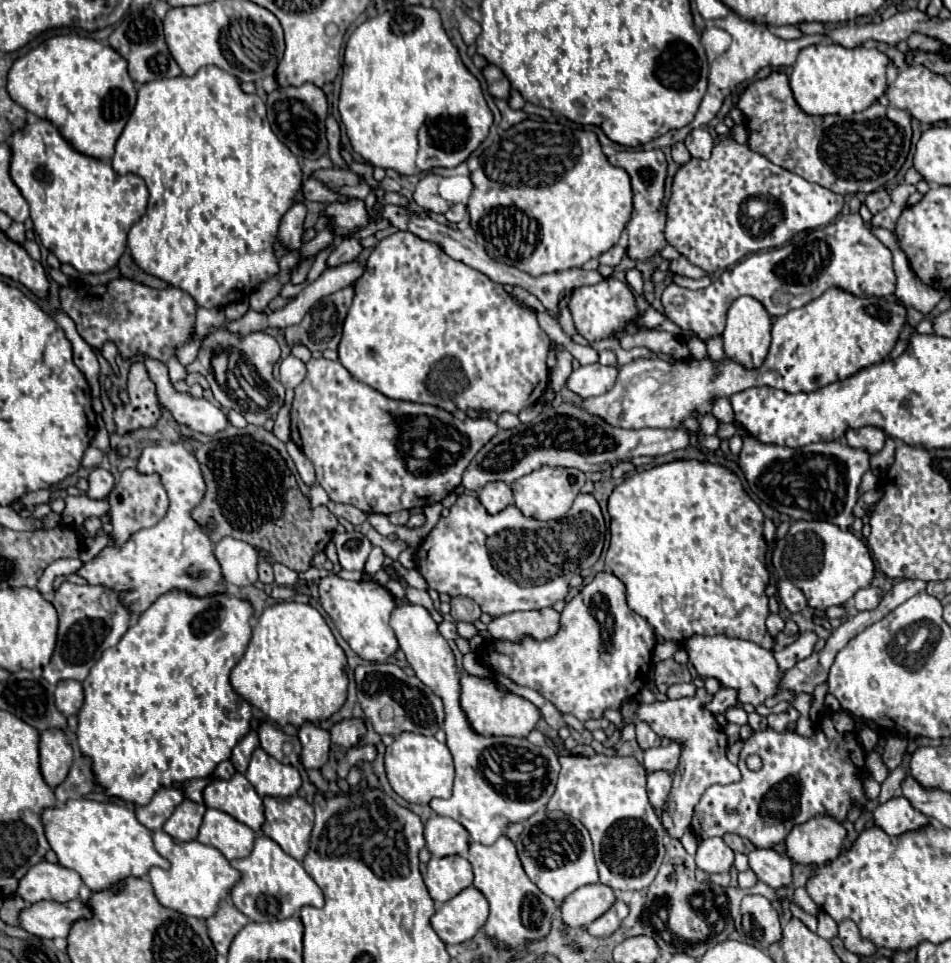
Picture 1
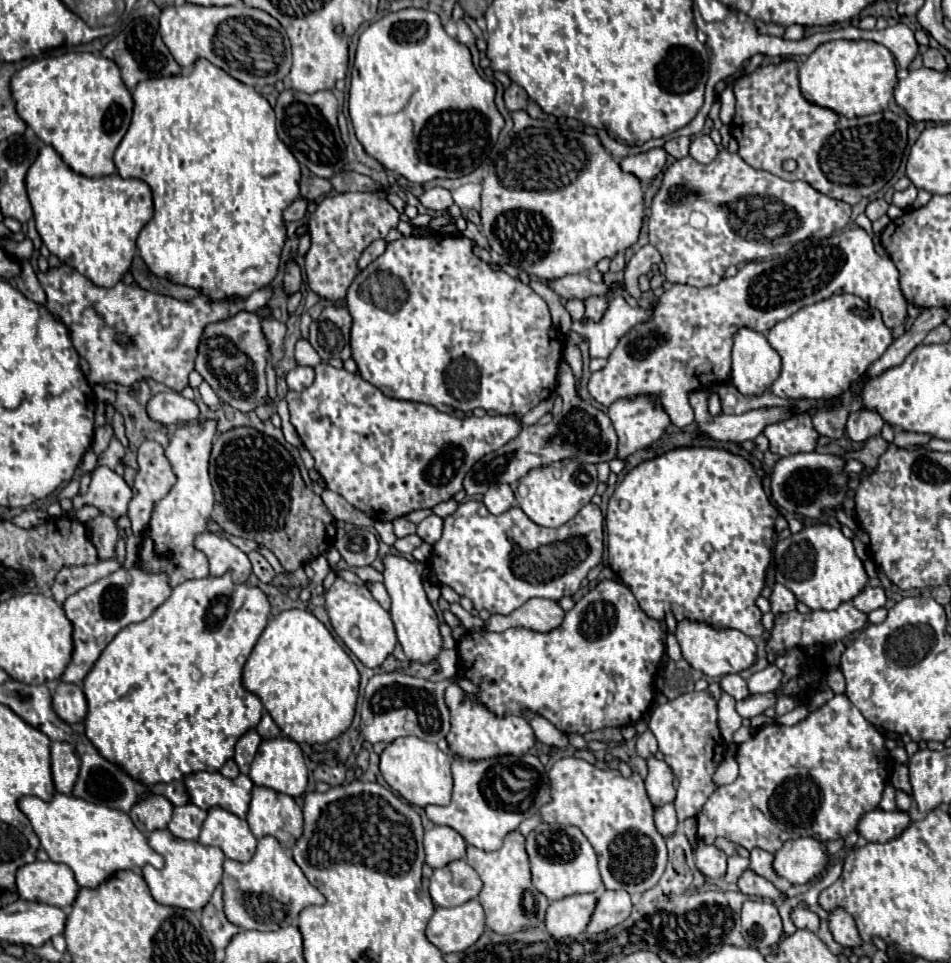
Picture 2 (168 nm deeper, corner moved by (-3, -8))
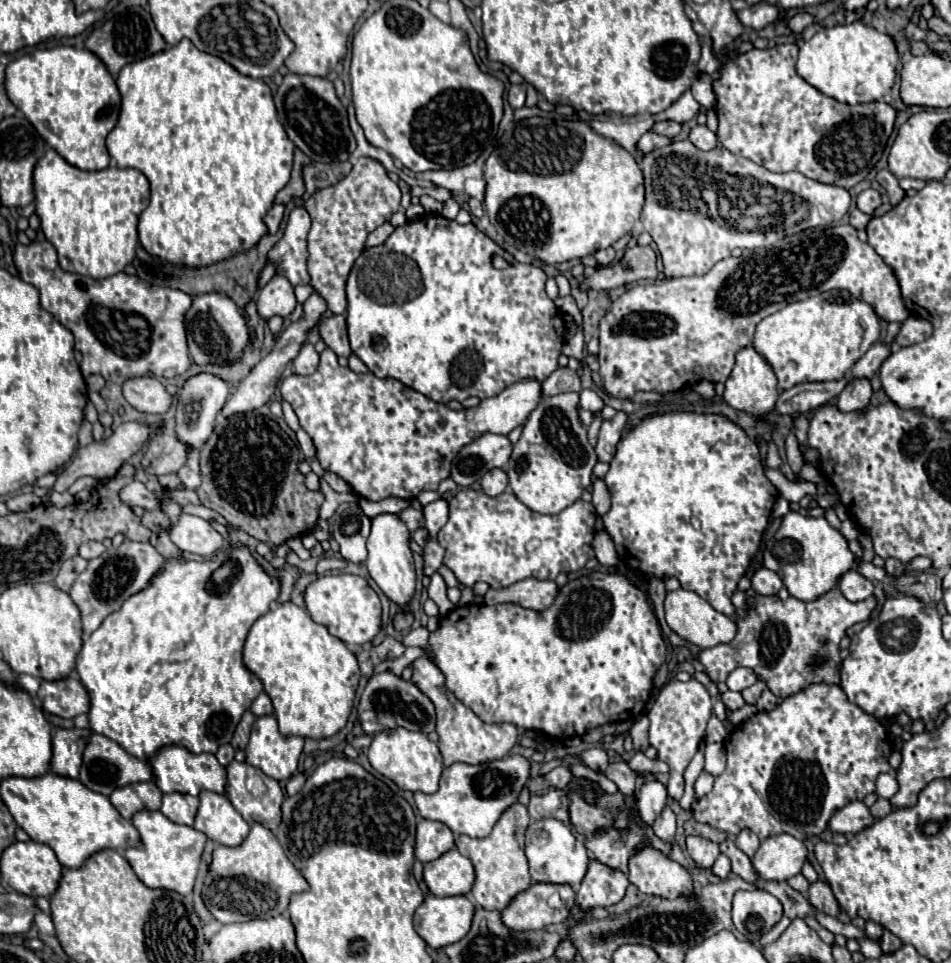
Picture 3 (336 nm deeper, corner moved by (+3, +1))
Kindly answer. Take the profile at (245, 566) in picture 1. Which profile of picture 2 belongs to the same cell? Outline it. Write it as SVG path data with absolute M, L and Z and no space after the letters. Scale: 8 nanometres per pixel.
M202 532L194 538L194 548L206 554L212 576L222 576L224 572L232 570L234 582L248 580L252 572L252 564L248 556L242 550L238 550L234 544L230 544L226 538L220 538L212 532Z

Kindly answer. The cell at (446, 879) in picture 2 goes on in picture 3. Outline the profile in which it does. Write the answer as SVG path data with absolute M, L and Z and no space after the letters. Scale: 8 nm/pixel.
M452 849L424 865L424 883L438 897L466 895L474 883L472 861Z

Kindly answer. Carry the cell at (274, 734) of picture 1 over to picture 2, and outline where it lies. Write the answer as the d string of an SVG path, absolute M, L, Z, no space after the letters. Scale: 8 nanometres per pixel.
M268 712L262 714L262 720L260 720L260 724L256 726L256 730L258 730L258 734L260 734L262 738L276 738L276 736L280 734L280 728L276 726L276 722L272 720L272 716L270 716Z

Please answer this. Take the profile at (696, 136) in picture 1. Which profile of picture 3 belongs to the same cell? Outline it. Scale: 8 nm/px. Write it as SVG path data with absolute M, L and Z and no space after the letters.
M696 125L696 127L692 127L688 139L692 141L692 145L696 145L696 147L702 149L702 151L710 151L710 149L714 149L714 147L718 145L716 135L714 135L706 125Z

